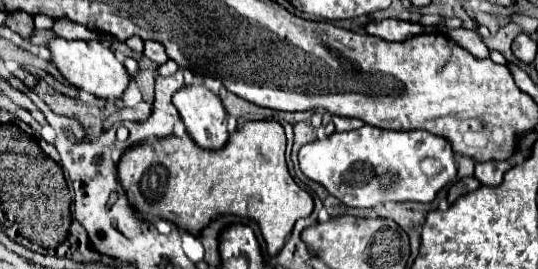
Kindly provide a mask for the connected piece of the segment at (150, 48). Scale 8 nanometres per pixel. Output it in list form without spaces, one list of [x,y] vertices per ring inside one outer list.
[[[144,42],[144,56],[148,56],[150,60],[154,60],[158,64],[164,64],[168,60],[164,48],[160,48],[158,42]]]

